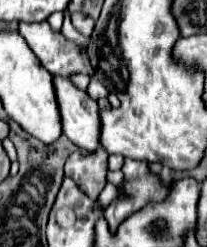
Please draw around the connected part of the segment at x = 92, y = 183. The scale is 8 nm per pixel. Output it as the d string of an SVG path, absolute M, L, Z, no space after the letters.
M100 147L94 153L82 155L72 153L66 161L64 173L72 177L78 187L92 199L98 199L100 191L106 185L106 173L108 173L108 153Z

